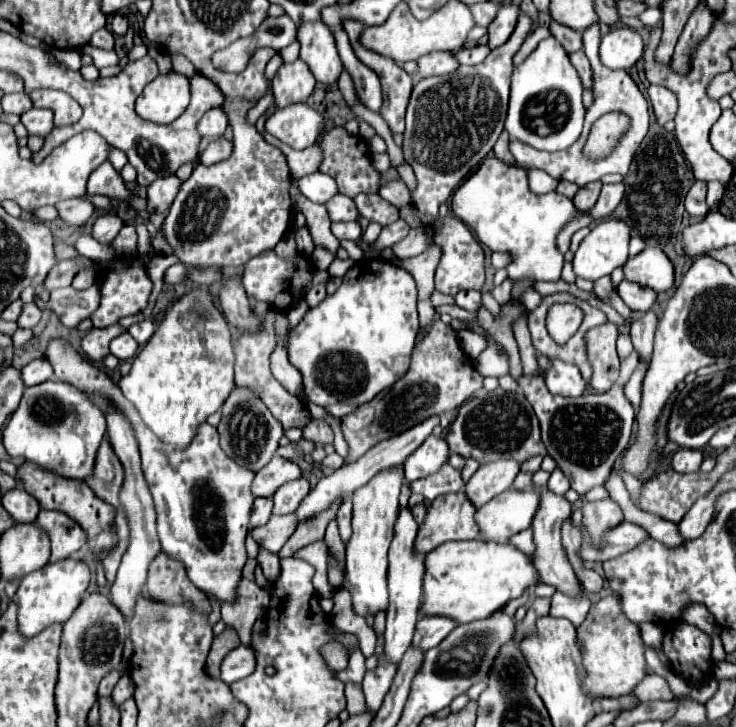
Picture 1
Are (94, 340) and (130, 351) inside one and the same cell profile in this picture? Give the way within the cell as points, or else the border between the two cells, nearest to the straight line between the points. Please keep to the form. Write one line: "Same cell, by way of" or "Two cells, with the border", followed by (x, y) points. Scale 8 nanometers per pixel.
Two cells, with the border (110, 353), (111, 341), (115, 339), (115, 337), (118, 337), (119, 335), (128, 332)

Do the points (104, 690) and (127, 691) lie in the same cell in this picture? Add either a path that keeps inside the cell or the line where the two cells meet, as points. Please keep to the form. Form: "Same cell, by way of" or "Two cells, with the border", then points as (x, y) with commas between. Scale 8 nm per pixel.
Two cells, with the border (111, 695), (113, 689), (115, 688), (115, 685), (119, 682), (122, 673)

